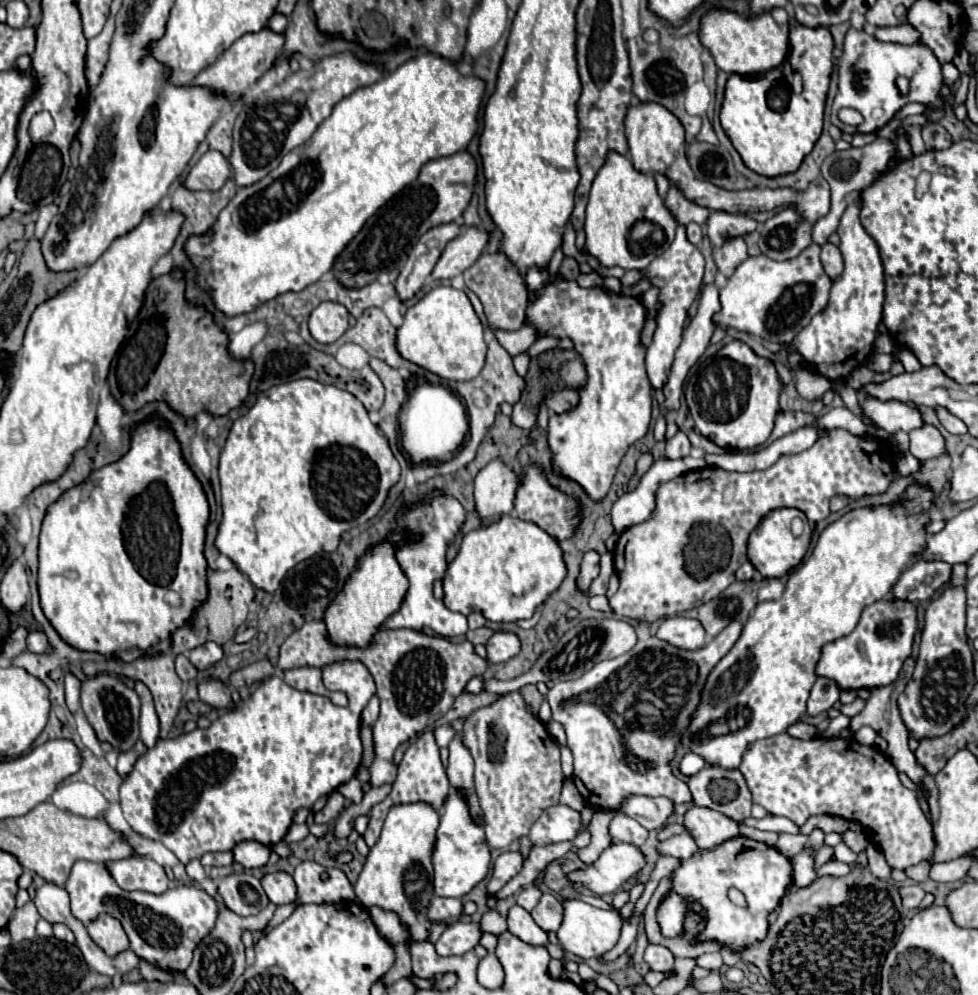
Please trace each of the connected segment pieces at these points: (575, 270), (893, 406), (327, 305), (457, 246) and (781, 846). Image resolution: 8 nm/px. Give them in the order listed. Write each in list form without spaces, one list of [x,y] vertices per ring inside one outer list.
[[[563,257],[561,261],[561,267],[559,267],[559,273],[563,279],[577,279],[579,275],[579,263],[573,259],[573,257]]]
[[[865,401],[861,409],[889,435],[895,435],[899,429],[909,433],[925,425],[919,409],[899,401]]]
[[[325,301],[313,309],[309,317],[309,331],[319,343],[333,343],[349,329],[349,313],[341,303]]]
[[[463,227],[461,233],[447,243],[443,255],[439,257],[431,277],[435,281],[451,279],[461,275],[469,265],[477,261],[477,257],[483,253],[487,243],[487,233],[475,227]]]
[[[779,833],[779,841],[775,843],[775,849],[783,853],[785,857],[795,857],[801,853],[803,845],[807,843],[807,835],[789,835],[789,833]]]

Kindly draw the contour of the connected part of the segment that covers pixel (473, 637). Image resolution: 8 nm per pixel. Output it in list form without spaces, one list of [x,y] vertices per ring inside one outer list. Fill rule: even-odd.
[[[481,627],[481,629],[475,629],[475,631],[469,631],[467,633],[467,639],[477,645],[477,643],[487,643],[487,639],[493,635],[493,629],[489,627]]]

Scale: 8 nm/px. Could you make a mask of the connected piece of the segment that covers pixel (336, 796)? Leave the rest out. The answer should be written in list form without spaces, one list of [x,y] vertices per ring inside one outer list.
[[[337,791],[331,793],[327,805],[321,811],[315,813],[315,823],[331,823],[341,813],[343,805],[345,805],[345,797],[341,793],[337,793]]]

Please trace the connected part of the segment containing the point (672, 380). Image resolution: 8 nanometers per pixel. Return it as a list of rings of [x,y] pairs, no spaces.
[[[713,285],[703,287],[699,311],[691,319],[689,327],[683,331],[683,341],[681,341],[679,349],[675,351],[675,361],[673,361],[669,379],[663,385],[663,395],[665,395],[663,407],[667,409],[667,413],[679,411],[679,399],[681,399],[681,393],[683,393],[683,381],[687,377],[687,371],[703,355],[703,351],[709,345],[711,333],[715,331],[711,317],[719,309],[717,293],[719,291]]]

